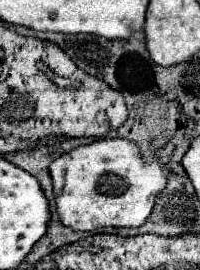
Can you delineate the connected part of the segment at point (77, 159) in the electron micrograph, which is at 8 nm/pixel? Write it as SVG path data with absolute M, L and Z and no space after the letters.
M101 139L63 153L49 167L57 213L63 225L75 231L99 227L139 227L153 213L159 193L167 187L169 167L159 159L147 161L129 139Z

